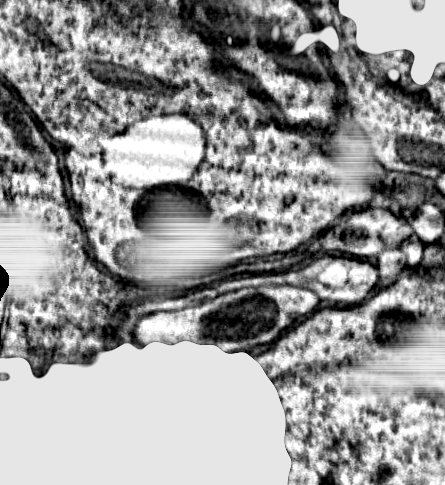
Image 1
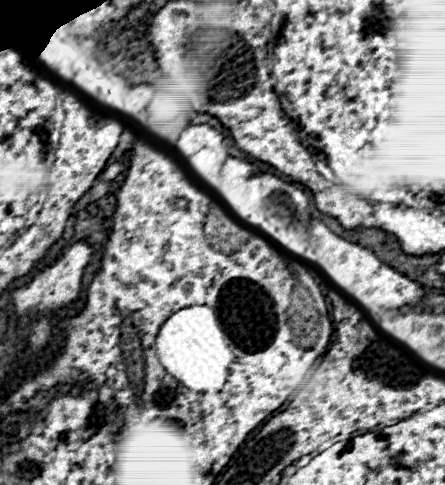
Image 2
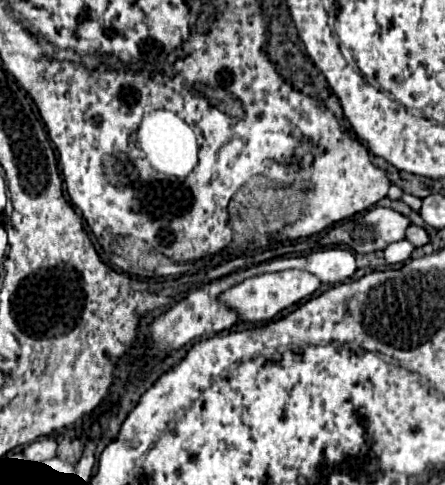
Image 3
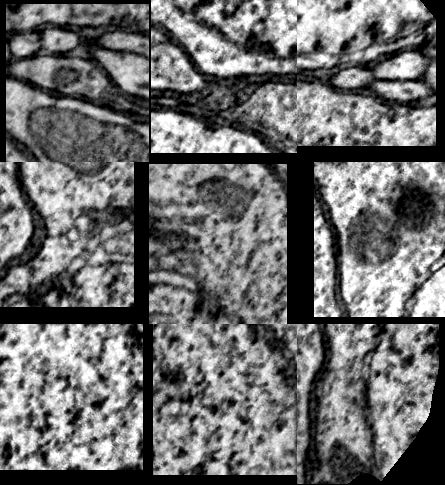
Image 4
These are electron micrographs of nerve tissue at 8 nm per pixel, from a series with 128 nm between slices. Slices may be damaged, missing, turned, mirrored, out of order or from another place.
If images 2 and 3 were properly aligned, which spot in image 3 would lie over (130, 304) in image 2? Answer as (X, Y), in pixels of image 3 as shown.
(225, 101)

